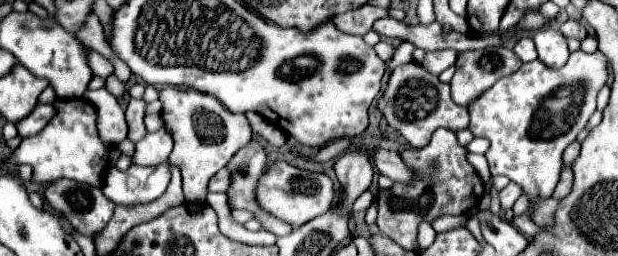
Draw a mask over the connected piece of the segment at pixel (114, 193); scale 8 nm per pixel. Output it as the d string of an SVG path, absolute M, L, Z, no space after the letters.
M129 137L123 139L117 149L121 151L121 155L131 157L131 165L127 171L117 171L115 167L107 171L101 187L105 197L117 205L135 205L159 199L171 179L169 163L161 163L155 167L143 167L133 163L135 143Z

